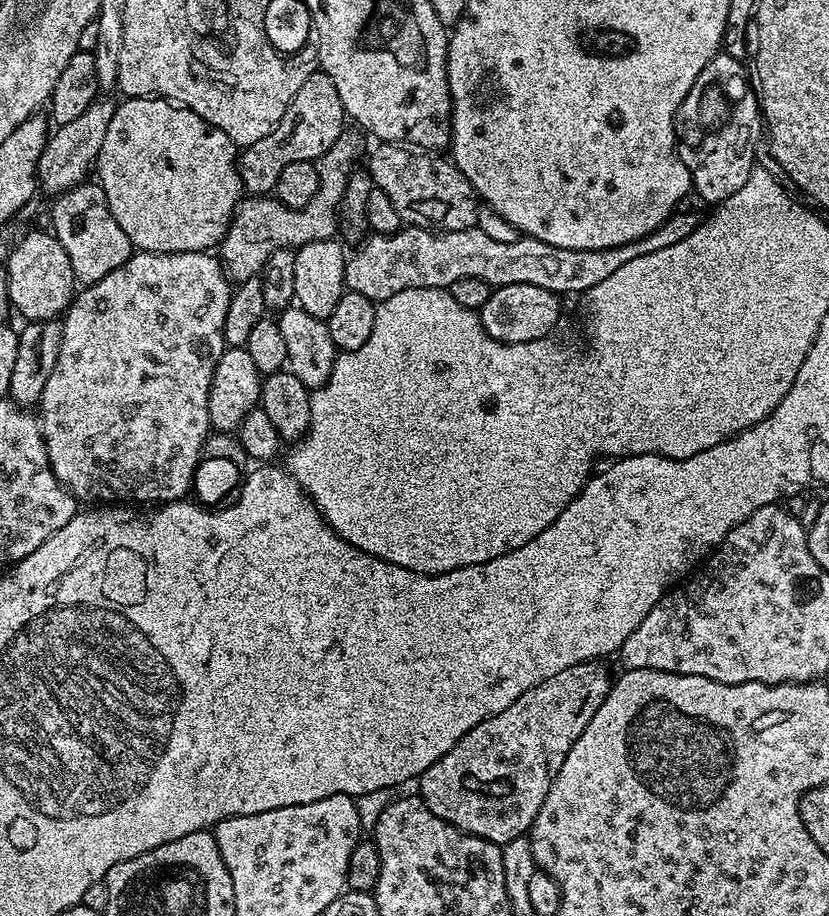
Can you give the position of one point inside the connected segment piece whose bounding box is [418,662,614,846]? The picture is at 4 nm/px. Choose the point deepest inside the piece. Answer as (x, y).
(493, 783)

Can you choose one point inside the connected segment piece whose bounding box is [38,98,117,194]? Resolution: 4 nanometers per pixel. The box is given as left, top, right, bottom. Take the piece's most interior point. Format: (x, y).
(71, 151)

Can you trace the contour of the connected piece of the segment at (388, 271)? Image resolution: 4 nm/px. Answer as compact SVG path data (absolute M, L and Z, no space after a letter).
M677 210L668 216L658 230L638 238L634 242L626 242L622 246L614 246L606 250L562 250L562 246L550 246L550 242L536 240L532 236L521 235L514 242L498 242L495 238L489 238L482 234L478 227L458 230L457 232L445 232L431 228L401 227L400 231L391 234L372 234L355 249L356 256L349 255L344 266L344 286L347 291L366 294L374 302L379 302L398 294L402 290L411 288L443 288L451 289L452 283L458 278L482 278L487 284L499 286L501 284L513 284L514 282L526 282L529 286L542 286L544 290L550 290L557 294L564 292L580 292L586 294L598 282L610 278L618 266L626 266L634 258L642 258L642 254L654 254L654 250L666 250L666 246L674 246L674 242L682 242L682 238L690 238L694 230L702 222L702 216L696 212L683 212Z

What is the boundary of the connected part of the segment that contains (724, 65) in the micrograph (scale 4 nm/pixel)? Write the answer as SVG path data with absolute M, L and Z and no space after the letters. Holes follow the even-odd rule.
M717 54L704 67L702 74L698 74L694 86L690 86L690 94L686 94L682 106L676 111L676 138L680 157L686 170L690 170L695 195L709 200L709 205L712 206L742 190L757 163L756 143L760 140L760 134L762 138L760 102L749 77L748 80L744 77L744 66L733 56ZM714 87L719 88L722 95L727 97L730 111L723 124L709 130L700 117L700 103L703 92Z

